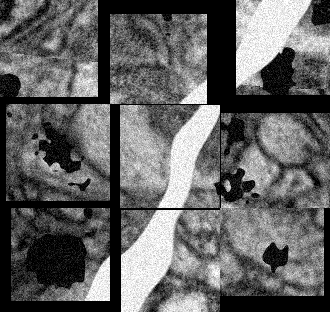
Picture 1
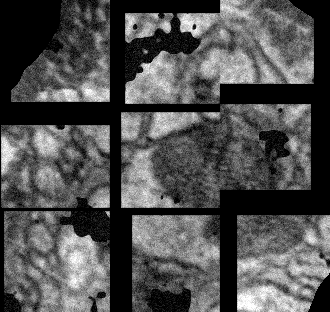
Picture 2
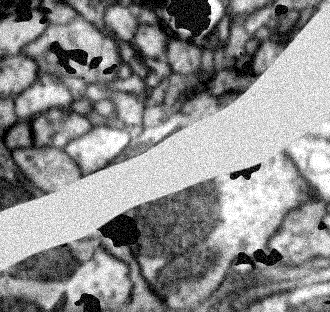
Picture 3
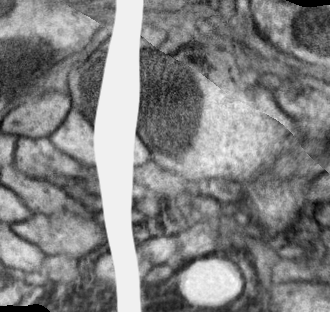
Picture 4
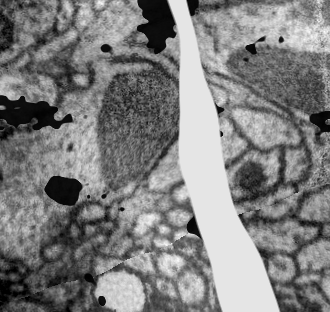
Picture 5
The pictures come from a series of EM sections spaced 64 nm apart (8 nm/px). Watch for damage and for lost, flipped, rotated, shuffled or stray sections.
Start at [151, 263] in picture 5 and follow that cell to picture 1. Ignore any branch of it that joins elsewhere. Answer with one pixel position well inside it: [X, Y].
[184, 263]

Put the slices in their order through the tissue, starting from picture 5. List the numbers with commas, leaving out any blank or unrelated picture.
5, 4, 3, 1, 2

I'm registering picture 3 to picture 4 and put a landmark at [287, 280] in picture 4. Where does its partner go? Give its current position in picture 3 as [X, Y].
[257, 8]

